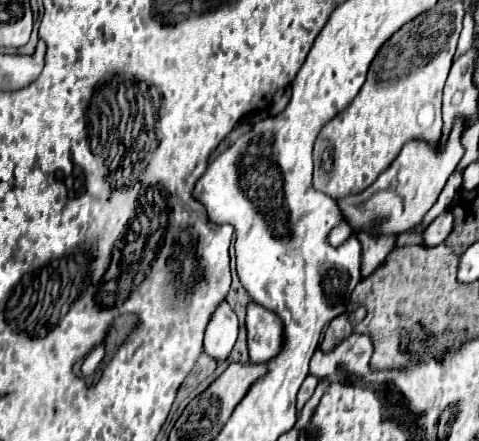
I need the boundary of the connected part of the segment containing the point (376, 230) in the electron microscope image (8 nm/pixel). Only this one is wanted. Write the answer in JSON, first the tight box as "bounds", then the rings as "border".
{"bounds":[337,120,463,236],"border":[[[457,120],[443,152],[437,152],[435,146],[429,146],[425,142],[407,142],[395,162],[385,172],[381,172],[379,178],[367,190],[339,200],[337,204],[351,228],[367,232],[371,236],[395,236],[417,226],[427,214],[427,210],[437,202],[447,178],[453,174],[455,166],[463,156],[461,132],[463,124]]]}

